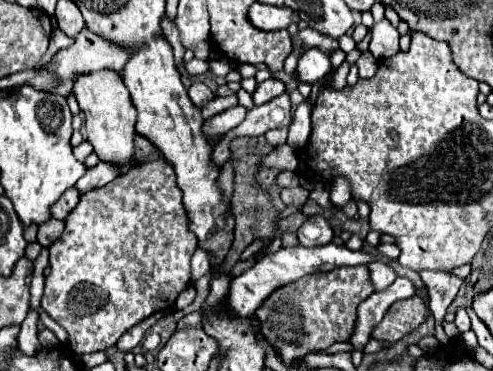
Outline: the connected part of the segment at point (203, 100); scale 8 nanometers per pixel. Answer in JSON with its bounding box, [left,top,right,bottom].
[187,82,213,108]

